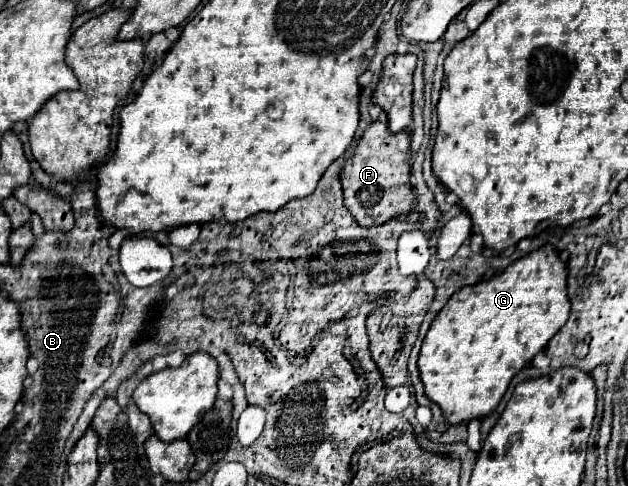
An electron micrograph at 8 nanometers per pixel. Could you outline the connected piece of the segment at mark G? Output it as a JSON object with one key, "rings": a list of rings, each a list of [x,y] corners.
{"rings":[[[545,245],[529,255],[513,261],[505,271],[495,273],[491,279],[475,283],[475,287],[463,287],[449,297],[449,303],[441,309],[441,315],[431,323],[419,353],[419,375],[425,385],[425,395],[435,401],[449,423],[467,423],[489,415],[507,391],[509,381],[521,371],[561,329],[569,317],[567,297],[567,263],[559,259],[559,251],[553,245]]]}

